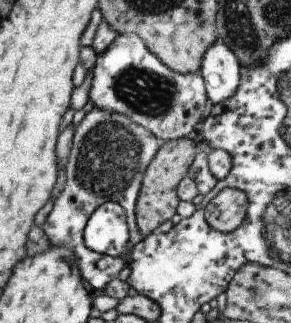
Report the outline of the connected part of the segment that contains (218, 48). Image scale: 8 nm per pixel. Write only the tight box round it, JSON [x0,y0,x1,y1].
[199,39,240,105]

